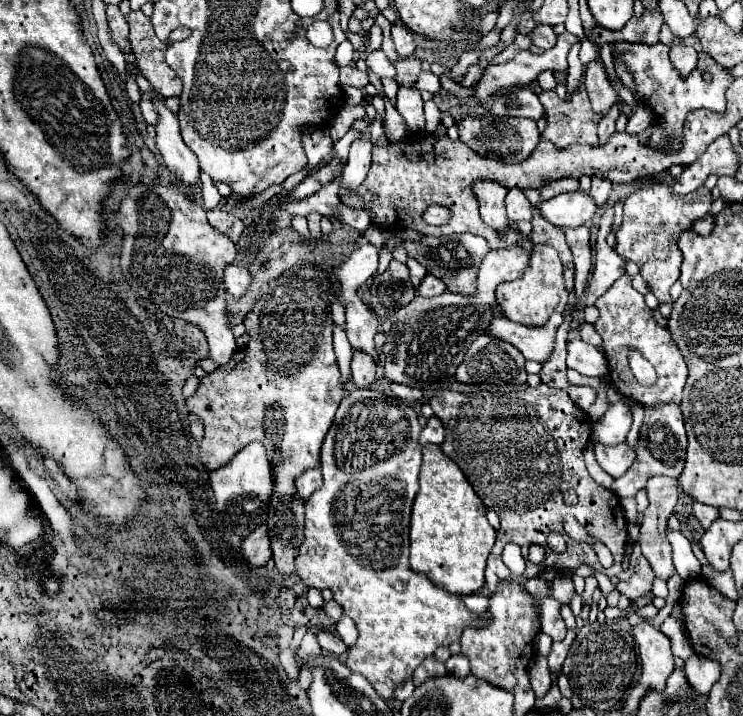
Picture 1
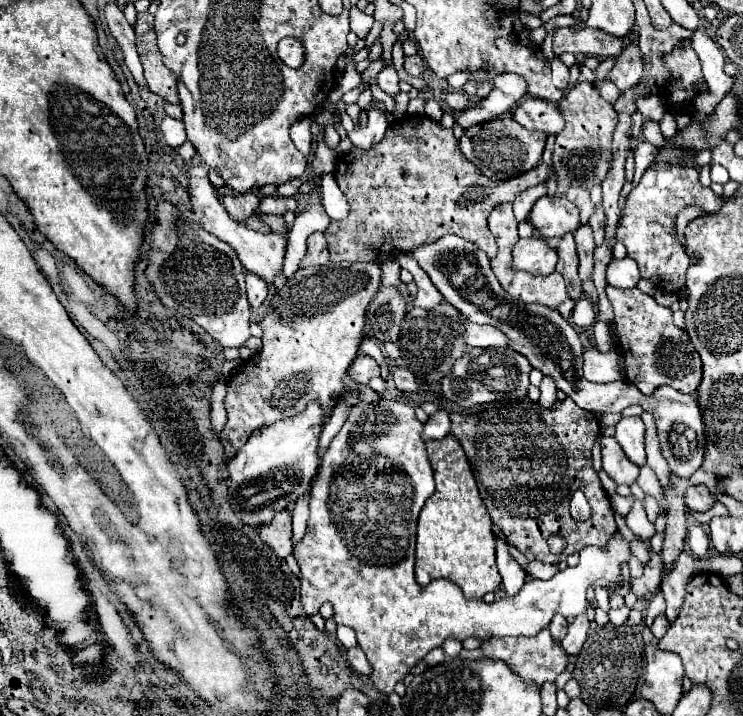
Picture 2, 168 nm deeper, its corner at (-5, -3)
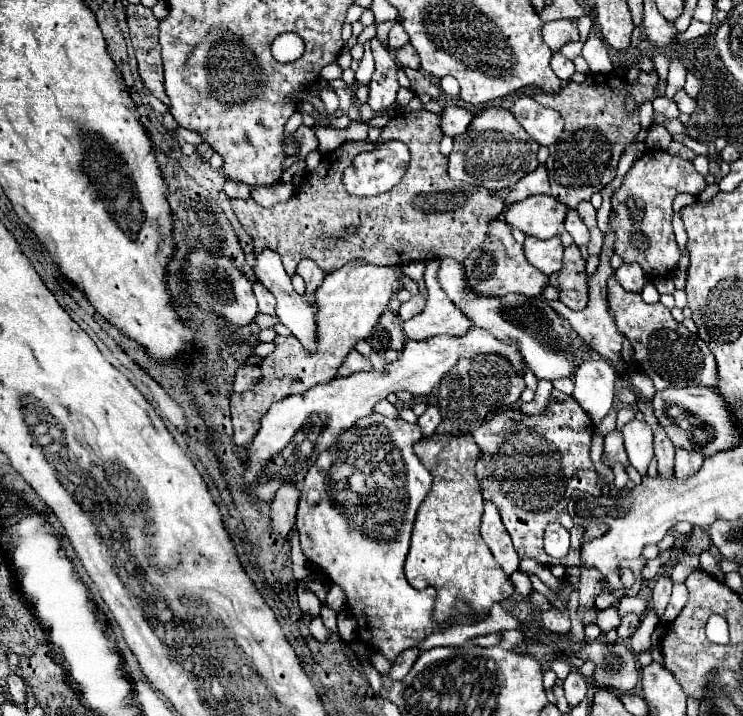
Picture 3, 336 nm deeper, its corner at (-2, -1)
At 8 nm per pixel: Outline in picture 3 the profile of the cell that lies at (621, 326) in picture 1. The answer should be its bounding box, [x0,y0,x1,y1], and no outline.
[608,276,718,390]

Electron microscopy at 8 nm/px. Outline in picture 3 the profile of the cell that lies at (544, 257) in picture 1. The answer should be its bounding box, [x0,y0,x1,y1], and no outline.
[464,218,548,298]

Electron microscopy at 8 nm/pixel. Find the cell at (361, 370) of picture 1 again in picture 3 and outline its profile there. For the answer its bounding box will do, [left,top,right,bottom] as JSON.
[338,350,372,376]

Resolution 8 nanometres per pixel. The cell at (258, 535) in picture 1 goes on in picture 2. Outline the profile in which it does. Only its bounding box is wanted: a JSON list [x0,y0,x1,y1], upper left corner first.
[259,512,293,558]

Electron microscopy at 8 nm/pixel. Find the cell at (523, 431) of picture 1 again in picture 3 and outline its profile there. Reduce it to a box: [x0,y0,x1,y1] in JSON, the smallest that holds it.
[472,390,602,566]

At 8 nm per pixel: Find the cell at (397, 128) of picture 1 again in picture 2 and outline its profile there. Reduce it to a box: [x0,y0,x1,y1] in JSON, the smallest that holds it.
[361,58,384,85]

